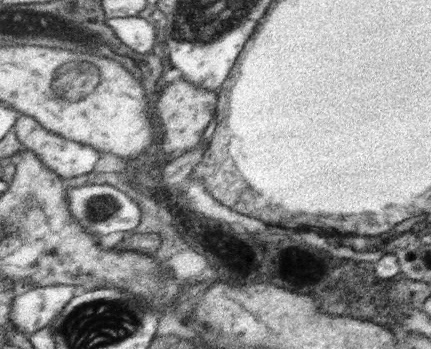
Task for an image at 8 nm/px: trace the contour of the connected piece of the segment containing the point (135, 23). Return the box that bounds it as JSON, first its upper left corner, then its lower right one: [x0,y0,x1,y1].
[107,18,158,54]

